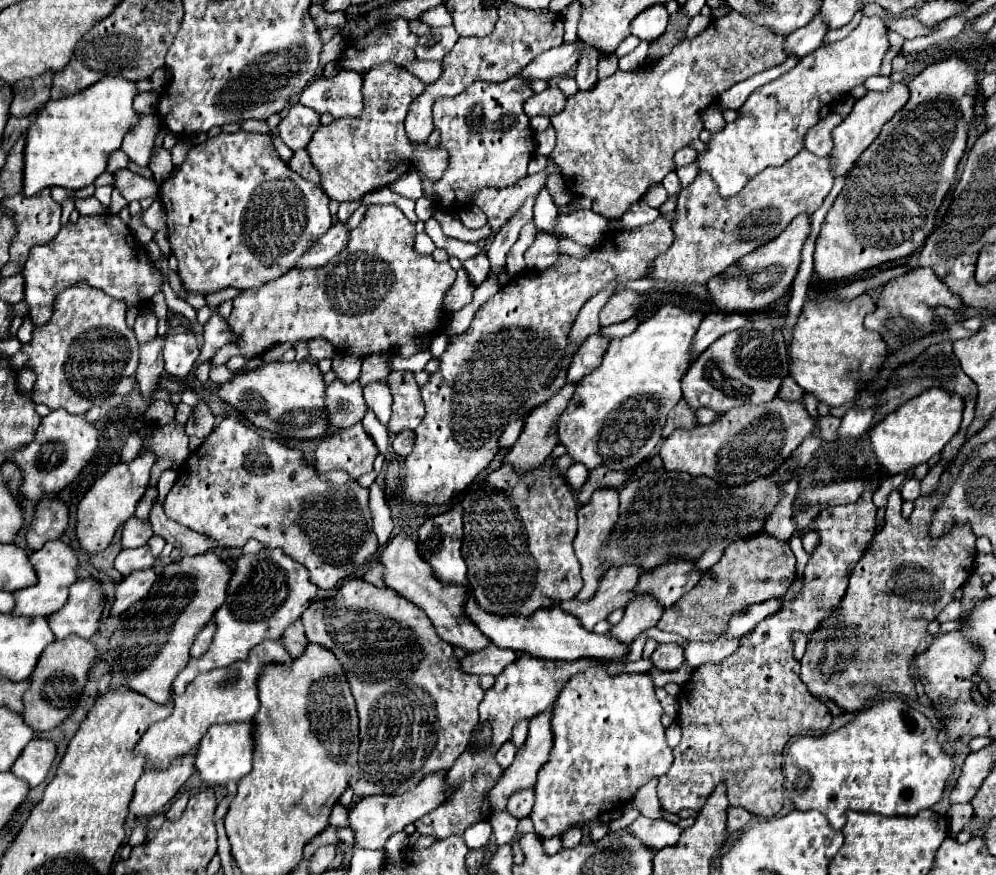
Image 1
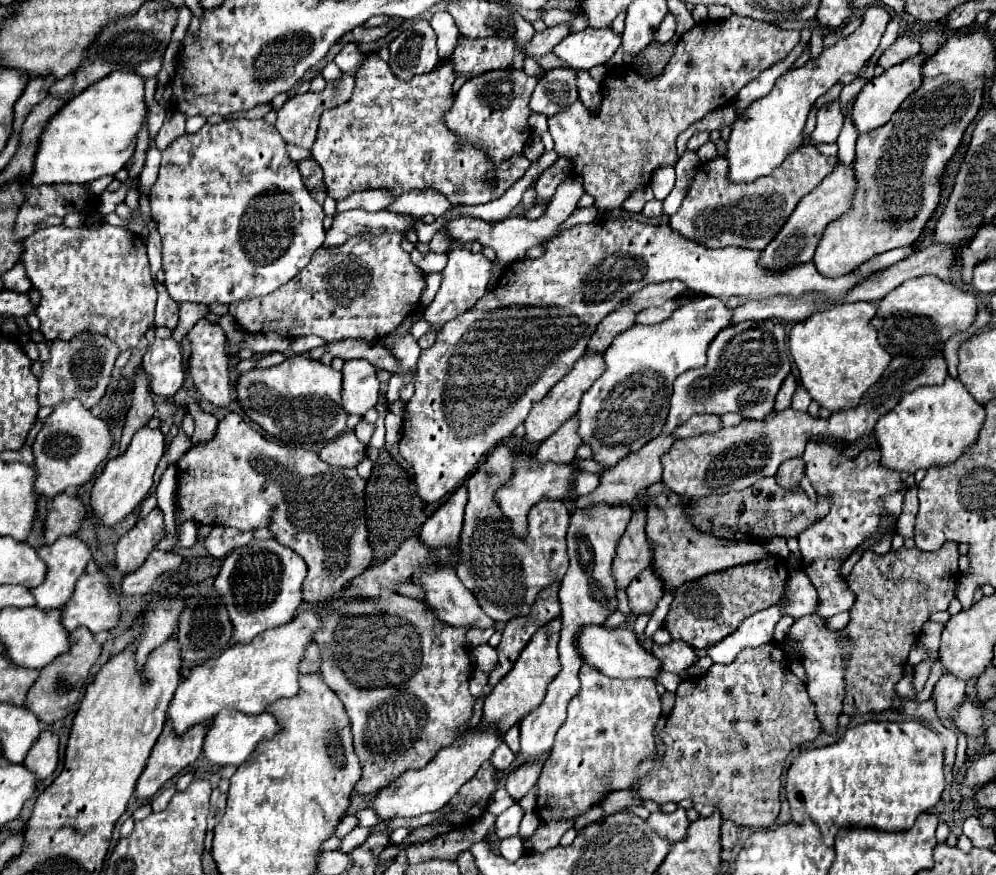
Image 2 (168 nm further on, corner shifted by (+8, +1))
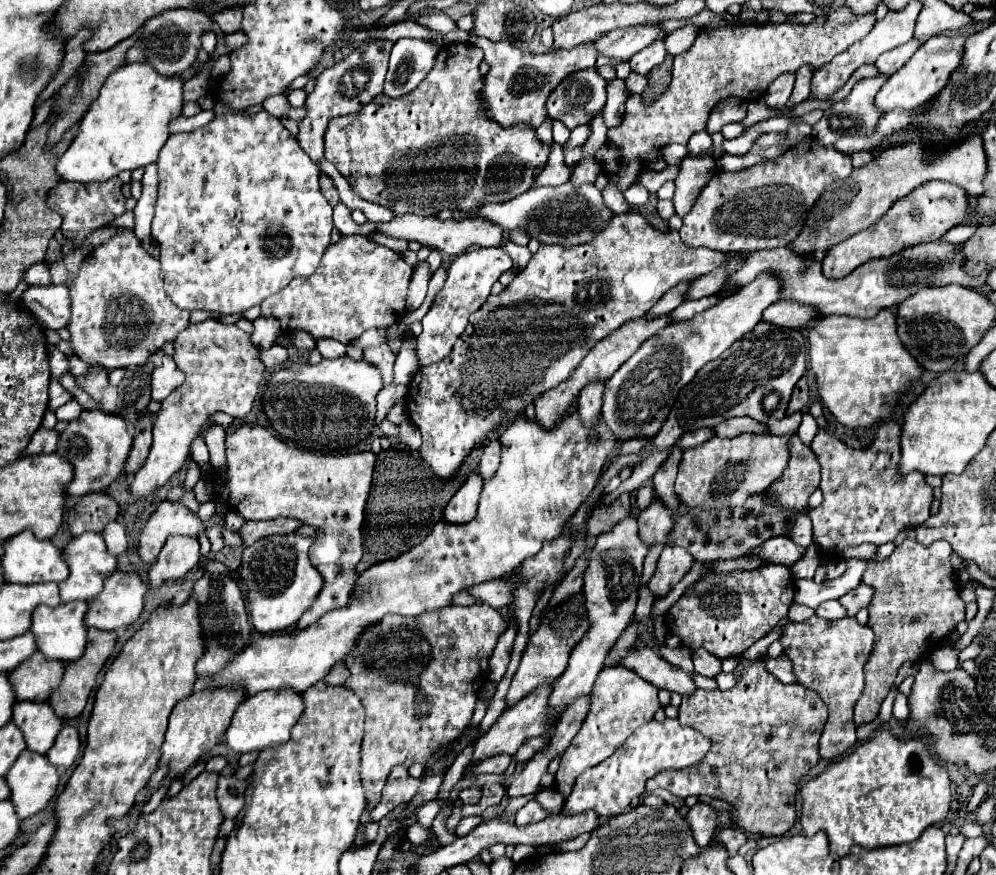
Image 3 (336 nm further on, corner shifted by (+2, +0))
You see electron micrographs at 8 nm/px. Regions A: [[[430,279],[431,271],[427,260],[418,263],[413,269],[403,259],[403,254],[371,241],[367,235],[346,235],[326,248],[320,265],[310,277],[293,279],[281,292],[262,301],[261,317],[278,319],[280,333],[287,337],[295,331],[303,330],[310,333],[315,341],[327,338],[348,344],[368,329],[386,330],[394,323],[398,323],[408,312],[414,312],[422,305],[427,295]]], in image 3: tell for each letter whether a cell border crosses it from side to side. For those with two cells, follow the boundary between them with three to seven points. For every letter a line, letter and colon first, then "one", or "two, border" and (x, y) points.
A: two, border (413, 269), (405, 298), (407, 312)

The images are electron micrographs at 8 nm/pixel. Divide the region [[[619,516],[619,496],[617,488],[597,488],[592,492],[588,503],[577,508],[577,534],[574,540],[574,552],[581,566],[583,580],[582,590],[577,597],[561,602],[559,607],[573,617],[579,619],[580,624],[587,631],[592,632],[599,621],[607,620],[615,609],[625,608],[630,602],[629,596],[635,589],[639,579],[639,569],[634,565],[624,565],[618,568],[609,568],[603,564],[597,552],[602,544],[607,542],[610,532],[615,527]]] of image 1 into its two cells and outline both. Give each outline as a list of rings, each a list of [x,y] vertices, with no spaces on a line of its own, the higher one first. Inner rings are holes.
[[[597,488],[592,492],[588,503],[577,508],[577,534],[574,540],[574,552],[581,566],[583,580],[582,590],[579,591],[577,599],[582,601],[593,597],[597,591],[599,577],[607,572],[608,564],[603,564],[597,552],[602,544],[607,542],[610,532],[615,527],[619,516],[619,496],[617,488]]]
[[[634,565],[609,568],[599,577],[593,597],[584,601],[573,597],[561,602],[559,607],[579,619],[580,624],[592,632],[592,628],[599,621],[607,620],[615,609],[625,608],[639,576],[639,569]]]

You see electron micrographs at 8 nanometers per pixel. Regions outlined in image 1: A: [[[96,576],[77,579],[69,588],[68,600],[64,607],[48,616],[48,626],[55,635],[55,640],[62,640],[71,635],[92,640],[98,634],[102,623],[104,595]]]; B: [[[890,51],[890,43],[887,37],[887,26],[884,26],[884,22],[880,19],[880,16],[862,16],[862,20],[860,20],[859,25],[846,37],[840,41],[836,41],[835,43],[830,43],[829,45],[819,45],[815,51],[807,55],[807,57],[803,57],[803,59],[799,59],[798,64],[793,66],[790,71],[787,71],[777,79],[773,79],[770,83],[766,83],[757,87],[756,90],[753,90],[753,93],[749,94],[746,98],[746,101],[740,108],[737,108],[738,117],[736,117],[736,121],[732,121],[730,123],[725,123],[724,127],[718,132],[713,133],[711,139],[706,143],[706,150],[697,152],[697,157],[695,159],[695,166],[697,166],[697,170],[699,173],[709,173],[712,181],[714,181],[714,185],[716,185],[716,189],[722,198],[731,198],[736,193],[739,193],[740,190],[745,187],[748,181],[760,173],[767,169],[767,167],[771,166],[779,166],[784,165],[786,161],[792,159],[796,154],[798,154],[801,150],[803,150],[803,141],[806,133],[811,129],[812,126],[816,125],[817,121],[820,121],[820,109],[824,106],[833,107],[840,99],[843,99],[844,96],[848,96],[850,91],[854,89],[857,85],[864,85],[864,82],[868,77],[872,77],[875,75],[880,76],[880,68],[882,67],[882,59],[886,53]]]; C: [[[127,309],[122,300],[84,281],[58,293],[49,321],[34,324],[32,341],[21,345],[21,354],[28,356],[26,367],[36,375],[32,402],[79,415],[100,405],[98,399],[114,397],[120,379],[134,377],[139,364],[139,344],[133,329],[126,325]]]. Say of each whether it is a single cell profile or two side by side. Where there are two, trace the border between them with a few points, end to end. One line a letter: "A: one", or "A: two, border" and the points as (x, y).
A: one
B: one
C: one

